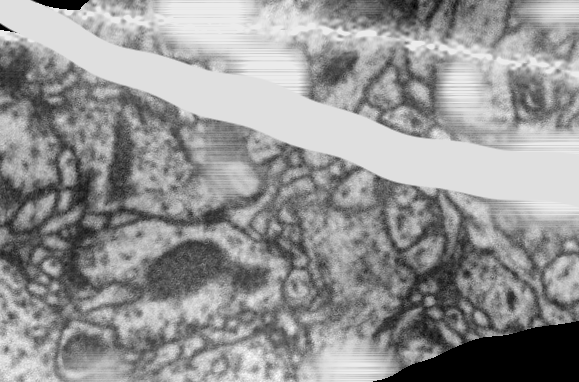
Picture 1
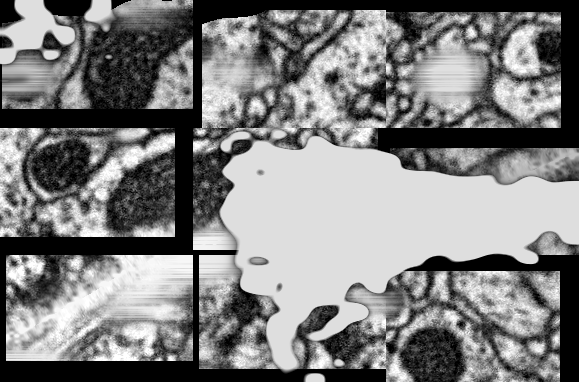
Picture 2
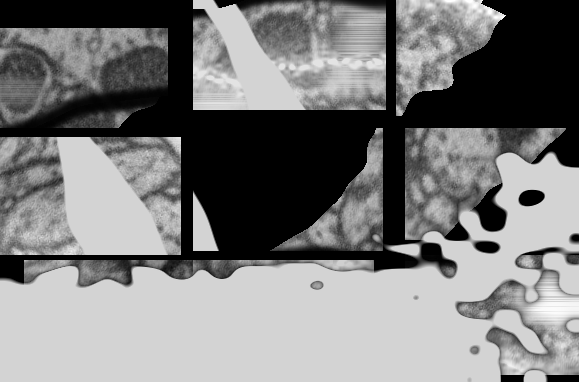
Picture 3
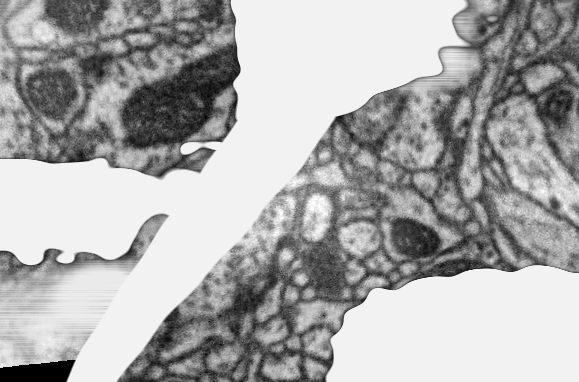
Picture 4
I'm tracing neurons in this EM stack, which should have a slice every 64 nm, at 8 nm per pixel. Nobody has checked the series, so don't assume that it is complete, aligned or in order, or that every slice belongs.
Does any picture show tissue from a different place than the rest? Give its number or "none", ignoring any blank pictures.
none

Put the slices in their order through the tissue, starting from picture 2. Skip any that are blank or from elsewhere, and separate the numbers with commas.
2, 3, 4, 1

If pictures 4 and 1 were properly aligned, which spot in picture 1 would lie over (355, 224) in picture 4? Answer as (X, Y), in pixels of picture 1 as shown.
(268, 157)

